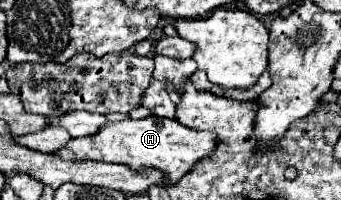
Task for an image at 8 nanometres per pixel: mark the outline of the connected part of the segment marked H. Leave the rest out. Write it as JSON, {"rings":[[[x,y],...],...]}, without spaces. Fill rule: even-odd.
{"rings":[[[146,116],[140,120],[124,118],[120,122],[106,122],[106,128],[98,136],[72,138],[66,148],[60,148],[56,154],[62,160],[100,160],[100,162],[118,162],[128,164],[130,168],[152,166],[170,174],[168,182],[178,182],[194,162],[204,156],[210,156],[216,148],[216,134],[190,130],[184,124],[172,118]]]}

